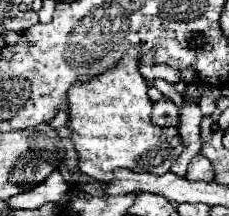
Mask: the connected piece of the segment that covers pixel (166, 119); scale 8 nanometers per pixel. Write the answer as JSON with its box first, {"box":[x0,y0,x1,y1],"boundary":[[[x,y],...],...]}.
{"box":[150,96,180,128],"boundary":[[[162,96],[158,102],[154,102],[150,118],[158,126],[176,126],[176,128],[180,126],[180,110],[168,96]]]}

